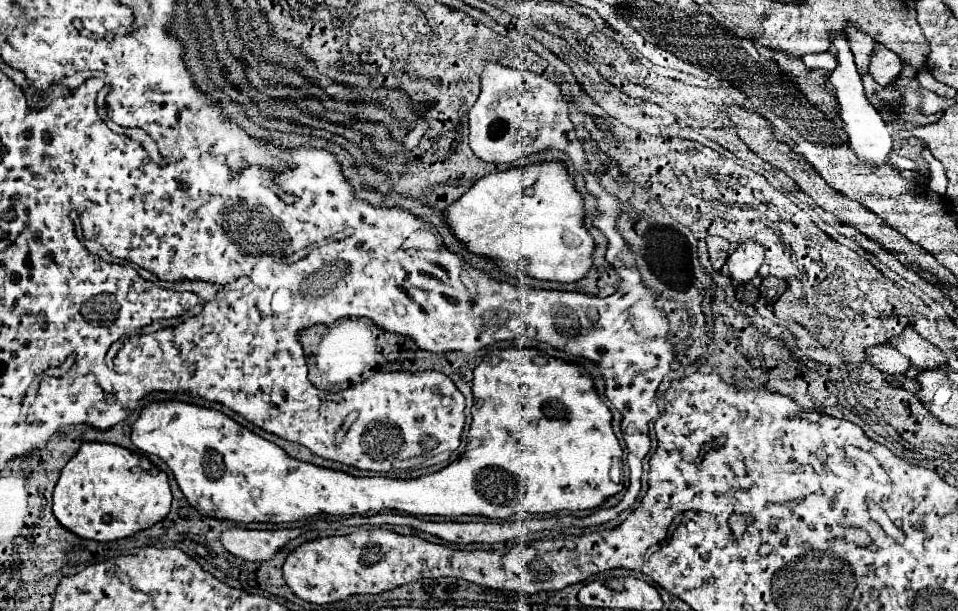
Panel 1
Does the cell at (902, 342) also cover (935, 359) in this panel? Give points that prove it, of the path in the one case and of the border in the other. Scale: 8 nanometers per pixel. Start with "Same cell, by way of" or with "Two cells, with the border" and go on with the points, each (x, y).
Same cell, by way of (917, 354)

